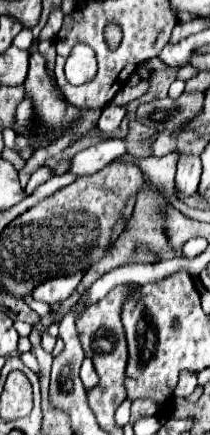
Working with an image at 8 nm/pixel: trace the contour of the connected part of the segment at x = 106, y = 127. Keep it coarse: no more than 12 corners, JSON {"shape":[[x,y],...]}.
{"shape":[[115,103],[103,109],[97,127],[111,133],[119,127],[127,107]]}

